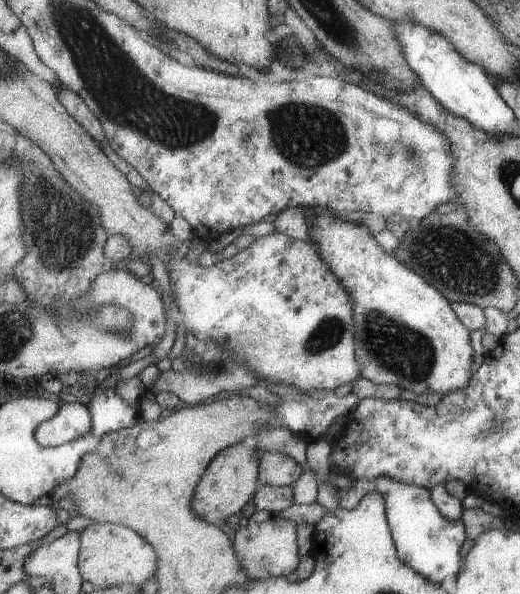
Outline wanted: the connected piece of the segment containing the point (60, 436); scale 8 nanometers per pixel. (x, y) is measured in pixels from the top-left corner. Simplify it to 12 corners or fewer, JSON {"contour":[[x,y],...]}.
{"contour":[[60,403],[36,439],[60,447],[92,433],[86,403]]}

